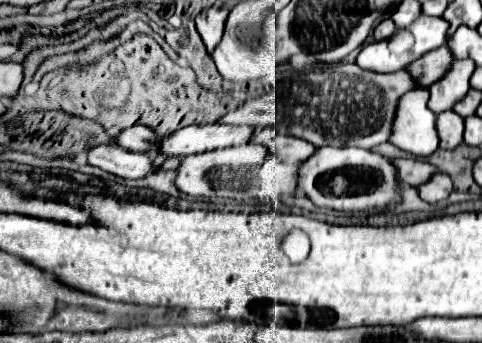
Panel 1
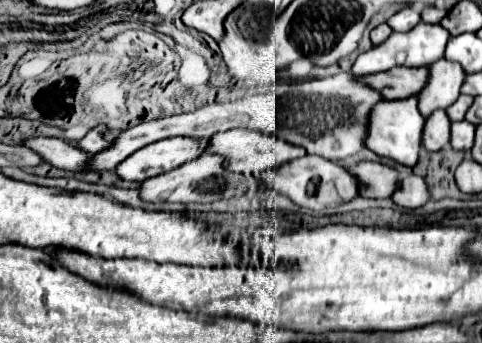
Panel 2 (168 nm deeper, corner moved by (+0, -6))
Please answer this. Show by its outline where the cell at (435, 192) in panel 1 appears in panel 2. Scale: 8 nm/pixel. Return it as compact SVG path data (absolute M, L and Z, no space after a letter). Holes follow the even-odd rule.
M418 176L402 178L400 180L400 188L394 192L392 200L398 206L404 206L404 208L420 208L420 206L424 206L430 200L430 192L428 192L426 180L418 178Z

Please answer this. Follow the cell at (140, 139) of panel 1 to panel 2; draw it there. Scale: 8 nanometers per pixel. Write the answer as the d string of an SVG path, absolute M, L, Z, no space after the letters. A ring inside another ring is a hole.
M96 126L92 132L88 132L80 142L78 148L88 152L88 154L98 154L102 150L108 150L114 144L114 138L118 138L118 134L112 134L108 126Z

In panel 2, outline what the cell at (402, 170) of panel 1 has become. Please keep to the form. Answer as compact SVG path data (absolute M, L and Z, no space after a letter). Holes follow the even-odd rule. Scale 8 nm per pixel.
M360 162L350 172L360 180L360 196L390 198L400 186L400 172L380 162Z

